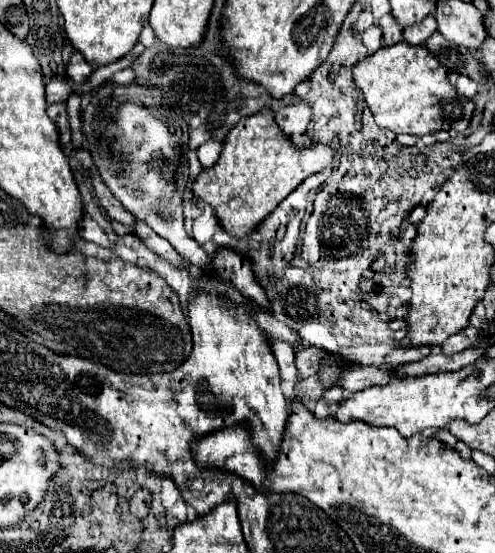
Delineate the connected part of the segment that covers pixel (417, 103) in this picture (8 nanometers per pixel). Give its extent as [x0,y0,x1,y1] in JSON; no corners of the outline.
[352,42,474,136]

